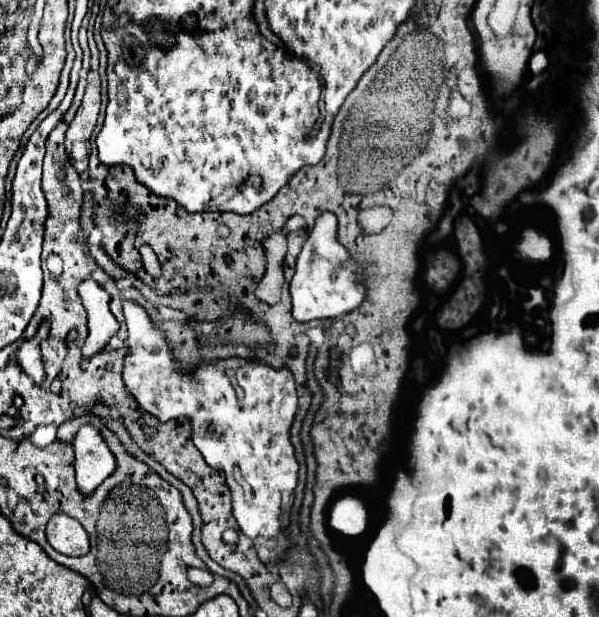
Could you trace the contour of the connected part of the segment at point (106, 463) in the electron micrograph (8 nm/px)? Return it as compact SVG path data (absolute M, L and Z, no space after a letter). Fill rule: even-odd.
M81 426L71 444L75 452L75 472L79 490L83 494L91 494L105 478L115 472L117 460L95 426Z

